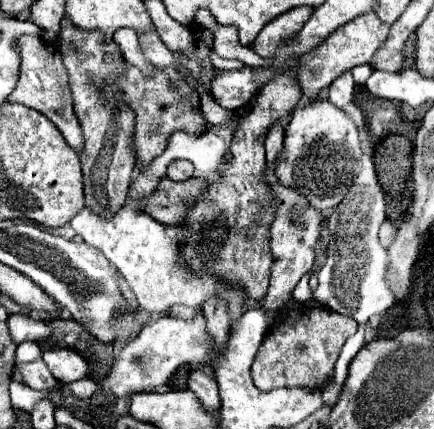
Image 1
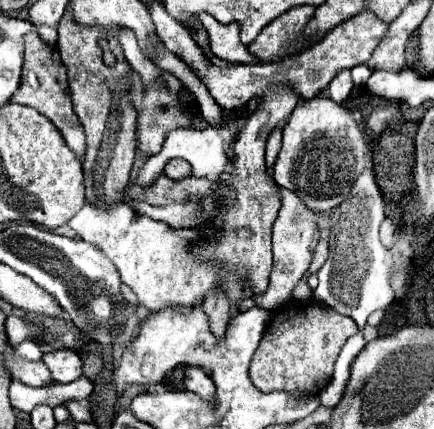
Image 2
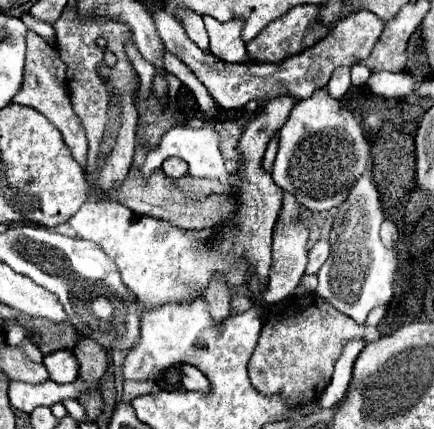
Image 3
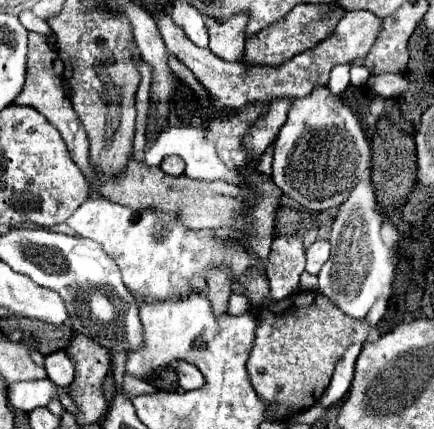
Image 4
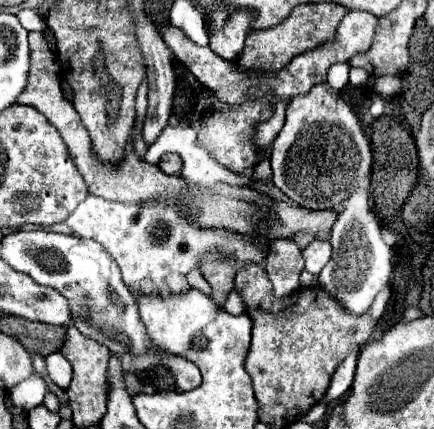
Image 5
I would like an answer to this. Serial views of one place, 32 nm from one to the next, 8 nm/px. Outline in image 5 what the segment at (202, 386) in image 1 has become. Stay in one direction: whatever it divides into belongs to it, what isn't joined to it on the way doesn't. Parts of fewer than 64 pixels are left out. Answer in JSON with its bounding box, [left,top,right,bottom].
[164,356,202,390]

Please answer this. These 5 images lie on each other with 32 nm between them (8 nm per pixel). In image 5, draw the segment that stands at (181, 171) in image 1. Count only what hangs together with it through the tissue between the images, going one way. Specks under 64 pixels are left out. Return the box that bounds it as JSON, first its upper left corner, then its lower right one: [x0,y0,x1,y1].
[158,154,182,174]

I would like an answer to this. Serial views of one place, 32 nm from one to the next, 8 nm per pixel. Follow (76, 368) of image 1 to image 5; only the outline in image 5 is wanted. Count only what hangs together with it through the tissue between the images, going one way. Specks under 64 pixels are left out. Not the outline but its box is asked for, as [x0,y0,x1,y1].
[46,352,72,388]

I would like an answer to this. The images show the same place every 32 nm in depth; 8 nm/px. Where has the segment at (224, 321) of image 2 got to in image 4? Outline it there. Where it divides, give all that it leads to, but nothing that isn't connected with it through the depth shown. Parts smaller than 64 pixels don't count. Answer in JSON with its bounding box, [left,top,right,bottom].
[204,268,232,316]

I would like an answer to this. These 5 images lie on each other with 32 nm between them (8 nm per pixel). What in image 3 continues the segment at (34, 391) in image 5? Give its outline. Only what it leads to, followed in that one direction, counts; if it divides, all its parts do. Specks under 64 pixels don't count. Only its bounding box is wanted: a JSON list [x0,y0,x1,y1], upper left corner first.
[10,380,87,412]

